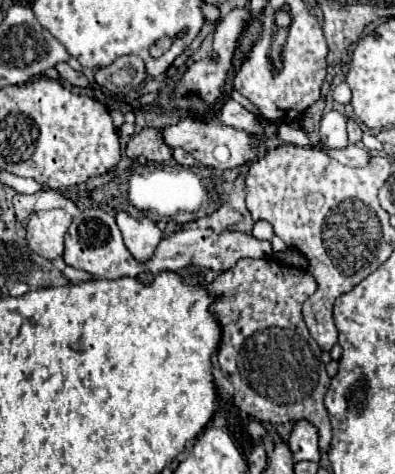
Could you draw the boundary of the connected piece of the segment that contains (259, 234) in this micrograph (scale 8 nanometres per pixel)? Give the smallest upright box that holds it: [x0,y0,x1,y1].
[252,221,274,239]

